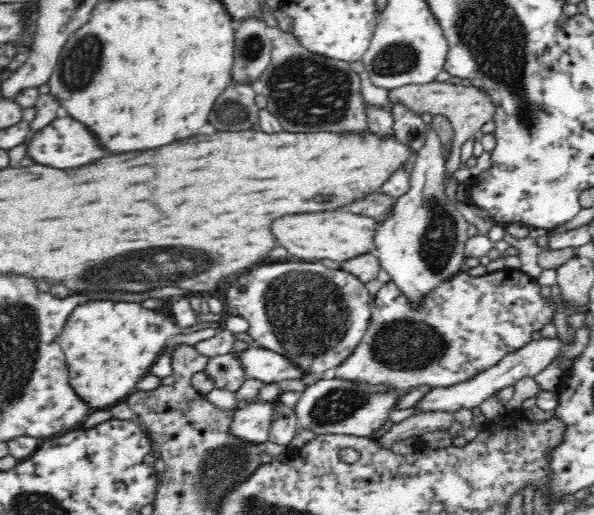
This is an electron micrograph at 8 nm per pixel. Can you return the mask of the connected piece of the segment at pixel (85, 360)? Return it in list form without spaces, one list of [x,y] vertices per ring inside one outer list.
[[[141,298],[129,301],[94,300],[74,308],[68,318],[62,336],[59,336],[61,350],[66,354],[70,370],[70,384],[76,394],[92,408],[106,408],[110,404],[126,400],[134,386],[166,350],[169,337],[190,334],[202,328],[221,329],[222,323],[196,324],[188,329],[179,329],[171,319],[156,309],[144,308]]]

